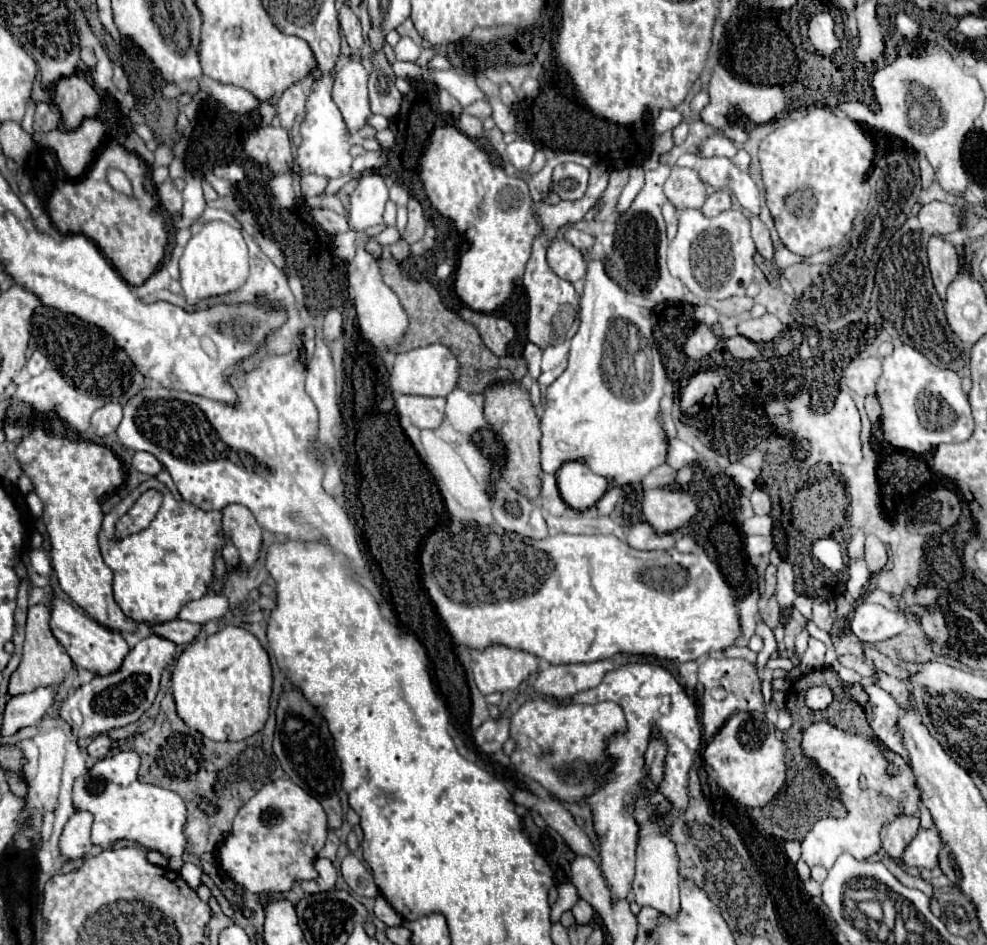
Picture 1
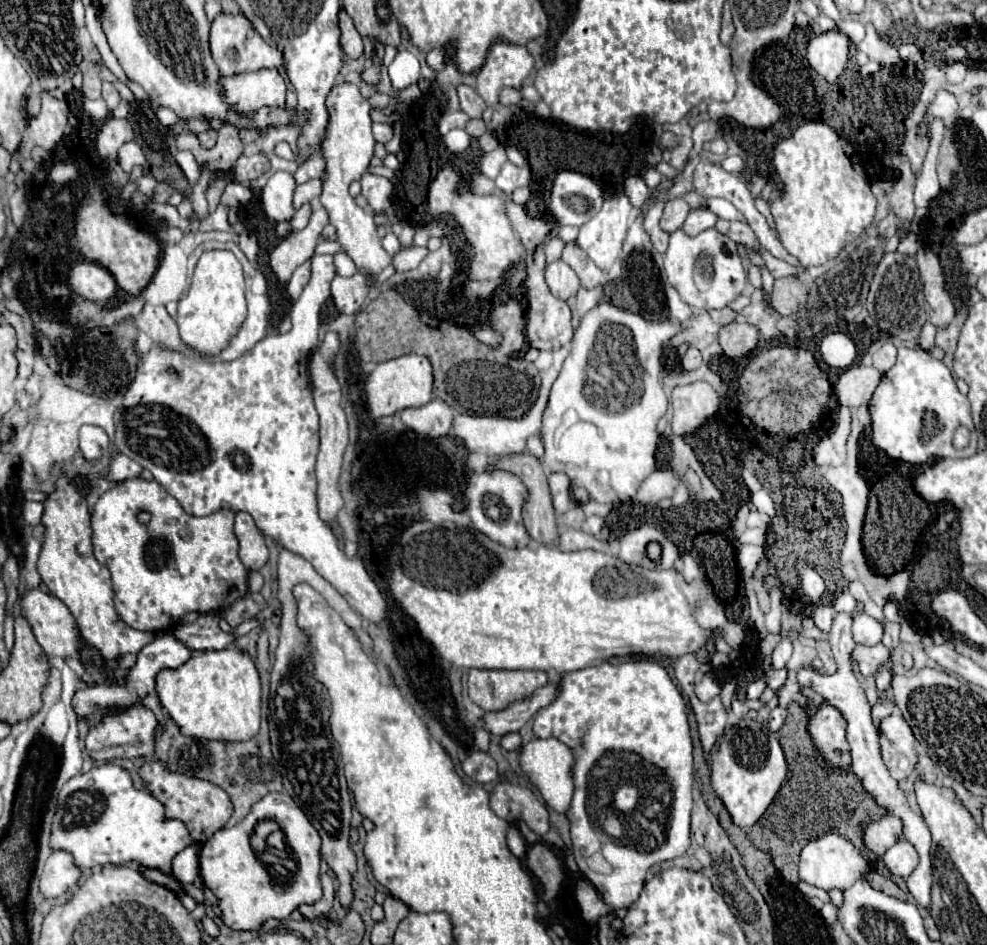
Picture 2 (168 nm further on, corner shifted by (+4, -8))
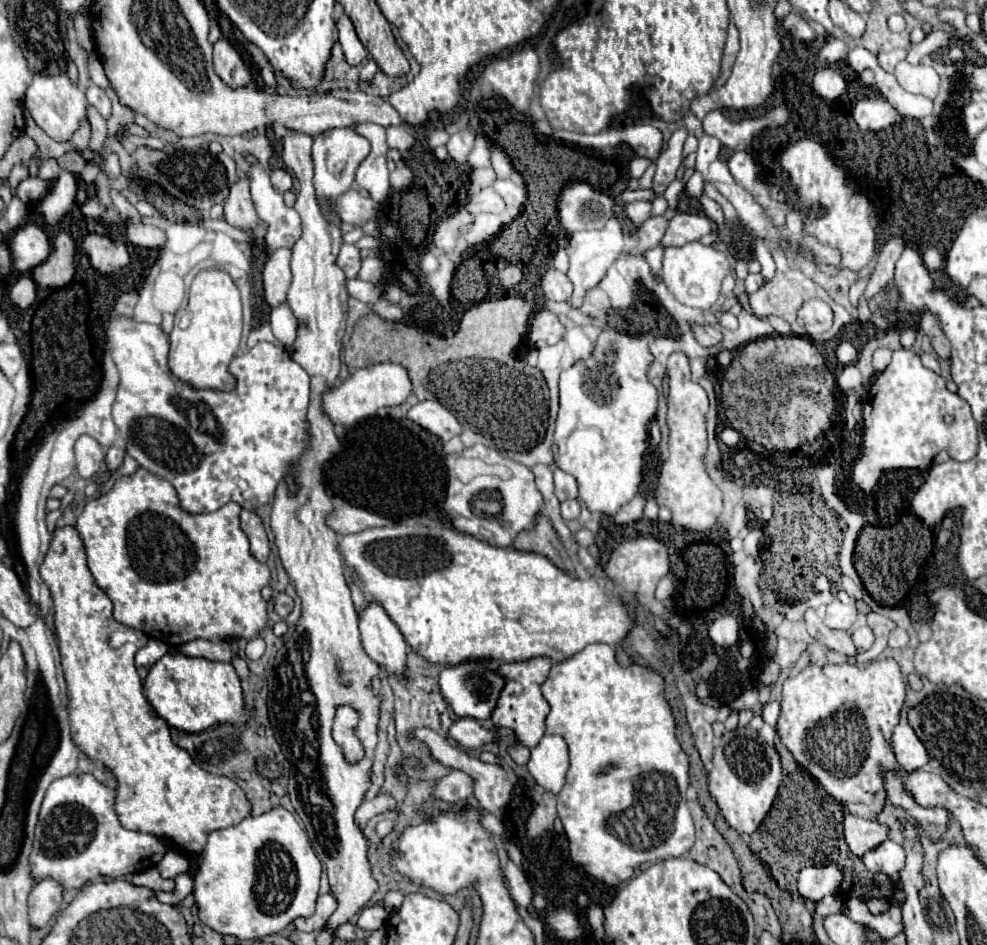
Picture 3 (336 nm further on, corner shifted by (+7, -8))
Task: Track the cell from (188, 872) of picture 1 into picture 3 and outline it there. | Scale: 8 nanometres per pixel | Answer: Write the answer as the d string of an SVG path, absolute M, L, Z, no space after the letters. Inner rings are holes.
M172 849L166 853L166 857L158 863L158 869L160 869L160 875L166 877L166 879L174 879L178 877L180 873L188 873L190 869L190 861L184 853Z

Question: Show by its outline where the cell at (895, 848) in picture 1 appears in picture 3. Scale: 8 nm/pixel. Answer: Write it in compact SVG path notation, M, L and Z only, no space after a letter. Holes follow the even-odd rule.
M856 815L844 817L844 839L850 851L858 857L884 843L888 839L888 831L888 825L880 823L878 819L864 819Z

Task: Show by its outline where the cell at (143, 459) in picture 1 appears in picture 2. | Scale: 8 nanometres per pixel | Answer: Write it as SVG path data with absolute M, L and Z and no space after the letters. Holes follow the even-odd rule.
M117 453L109 465L109 471L107 471L107 479L109 481L125 481L125 479L133 479L133 477L139 477L141 473L141 465L129 457L125 457L123 453Z

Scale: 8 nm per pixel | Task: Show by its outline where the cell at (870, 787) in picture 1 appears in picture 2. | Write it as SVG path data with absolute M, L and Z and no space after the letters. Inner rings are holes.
M829 833L821 839L815 839L811 843L807 843L801 851L801 861L799 861L799 877L819 889L831 891L831 889L839 889L845 891L849 889L855 881L865 879L869 873L869 863L863 859L863 855L843 837Z

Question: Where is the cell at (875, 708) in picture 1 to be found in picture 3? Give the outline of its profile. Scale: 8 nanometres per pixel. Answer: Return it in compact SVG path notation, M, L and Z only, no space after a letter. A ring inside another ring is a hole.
M900 721L892 733L892 747L896 761L902 771L912 773L928 763L928 753L912 727L906 721Z

